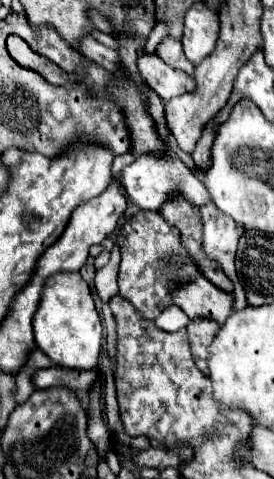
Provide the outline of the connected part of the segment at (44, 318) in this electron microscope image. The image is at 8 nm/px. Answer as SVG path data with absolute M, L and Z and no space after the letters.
M56 273L46 281L42 301L34 313L36 347L44 351L54 365L66 369L96 369L100 363L102 323L92 295L80 273Z

